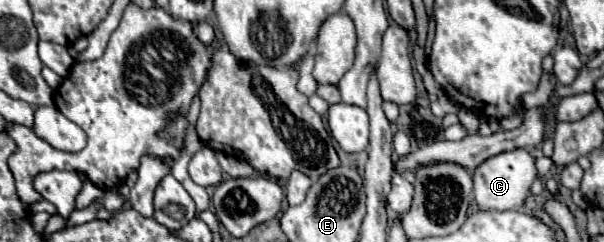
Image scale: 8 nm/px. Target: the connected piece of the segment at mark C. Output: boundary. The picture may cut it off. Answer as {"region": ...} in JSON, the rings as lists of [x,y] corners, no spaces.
{"region":[[[513,149],[507,153],[501,153],[497,157],[487,159],[481,163],[473,173],[473,203],[481,211],[507,211],[507,209],[519,209],[527,195],[529,187],[535,181],[535,159],[527,153],[527,149]]]}

